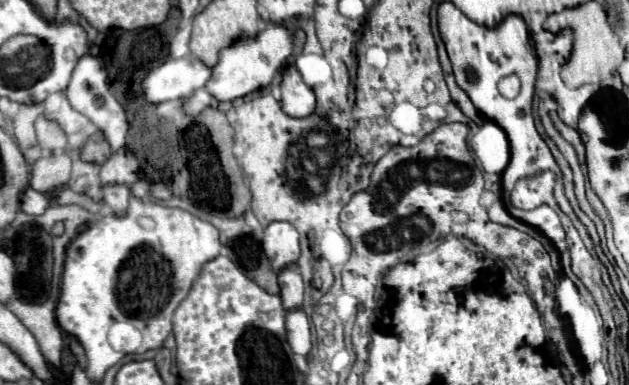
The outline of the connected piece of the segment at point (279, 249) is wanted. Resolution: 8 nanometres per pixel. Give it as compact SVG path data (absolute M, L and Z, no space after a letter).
M274 221L264 231L262 249L274 271L286 269L288 265L294 267L300 257L298 231L286 221Z

